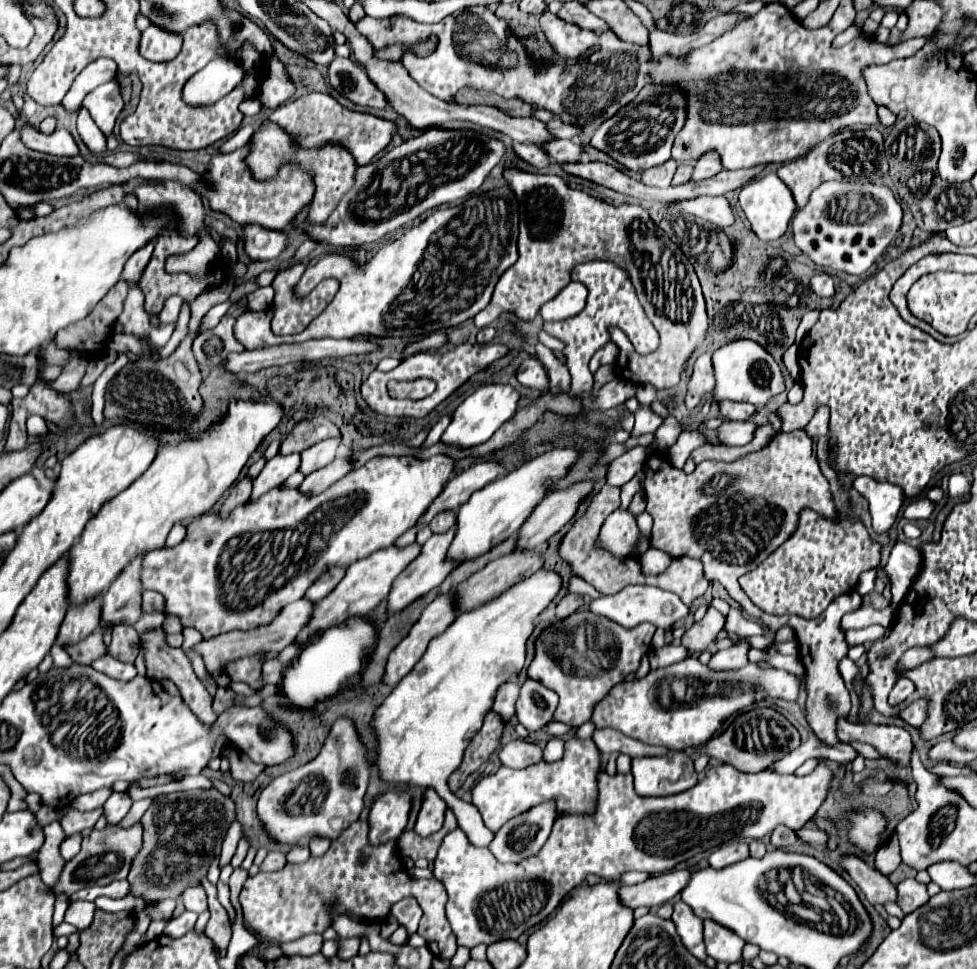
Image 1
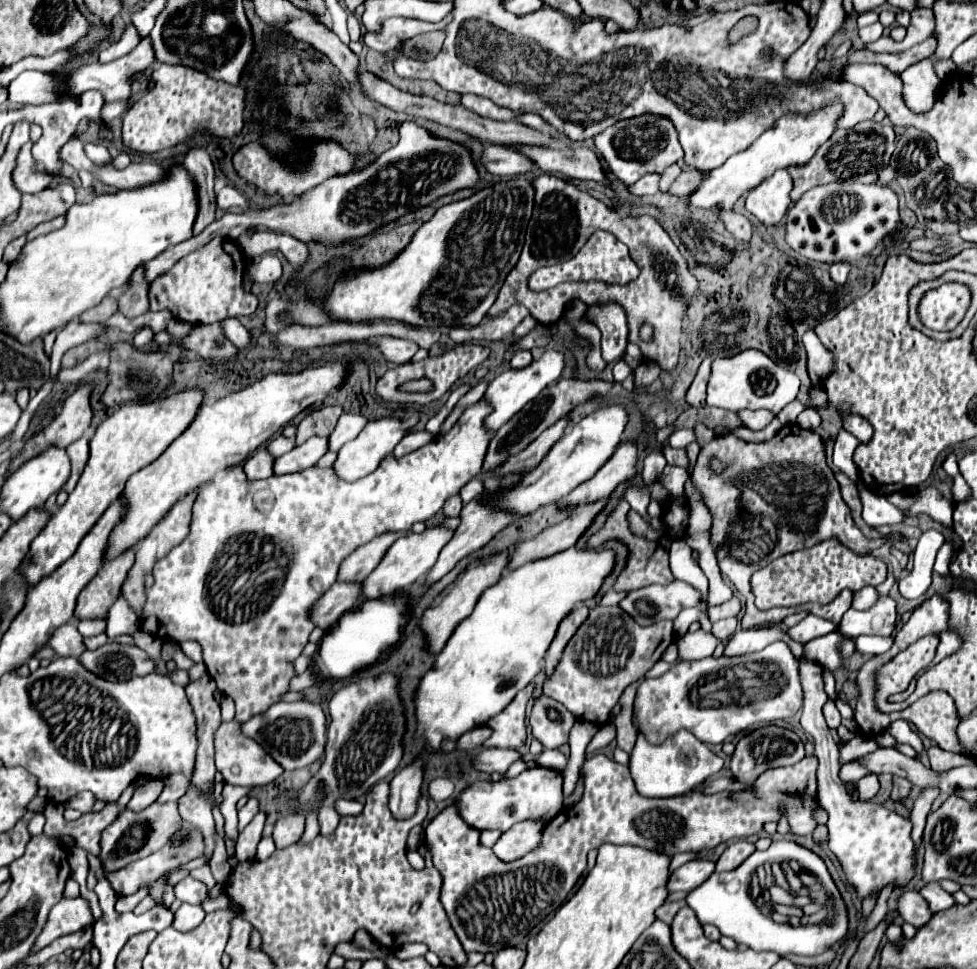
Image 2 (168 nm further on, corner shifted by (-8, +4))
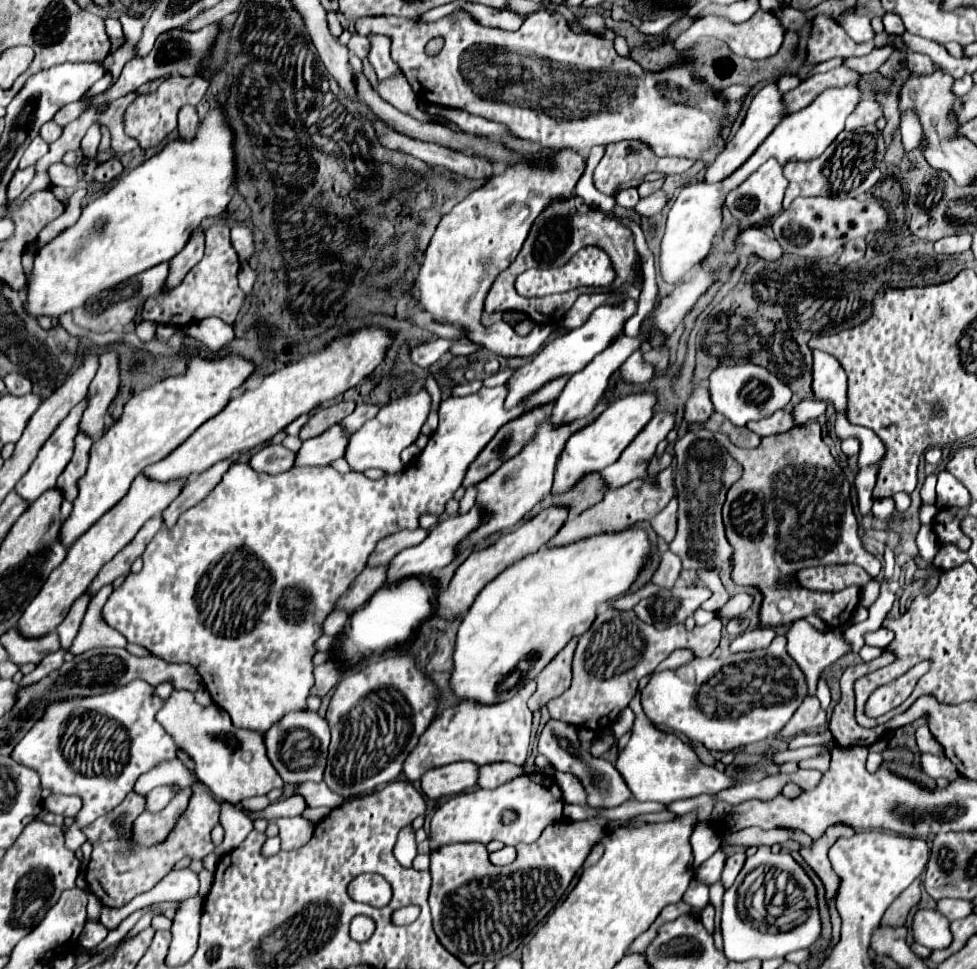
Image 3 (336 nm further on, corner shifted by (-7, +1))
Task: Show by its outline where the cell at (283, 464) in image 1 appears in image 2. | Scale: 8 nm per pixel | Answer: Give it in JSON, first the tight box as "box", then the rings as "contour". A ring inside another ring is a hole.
{"box":[274,437,328,475],"contour":[[[310,437],[306,443],[294,447],[290,453],[282,455],[274,463],[274,473],[284,475],[284,473],[294,473],[308,469],[318,463],[318,459],[328,451],[328,439],[326,437]]]}

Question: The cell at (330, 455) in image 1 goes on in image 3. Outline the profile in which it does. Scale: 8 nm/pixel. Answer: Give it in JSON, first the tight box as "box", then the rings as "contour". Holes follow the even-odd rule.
{"box":[339,404,379,432],"contour":[[[359,404],[349,416],[345,416],[339,424],[347,430],[347,432],[357,432],[369,418],[373,418],[379,412],[379,406],[371,406],[371,404]]]}

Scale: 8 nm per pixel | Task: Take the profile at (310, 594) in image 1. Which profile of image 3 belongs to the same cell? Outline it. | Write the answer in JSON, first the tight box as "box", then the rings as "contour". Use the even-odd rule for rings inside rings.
{"box":[367,528,429,568],"contour":[[[417,528],[417,530],[401,530],[401,532],[395,532],[383,540],[379,540],[377,548],[373,550],[373,554],[369,556],[367,560],[367,566],[373,568],[373,566],[381,566],[381,564],[389,564],[389,560],[401,552],[403,548],[409,548],[409,546],[415,546],[419,542],[425,540],[429,532],[423,530],[423,528]]]}

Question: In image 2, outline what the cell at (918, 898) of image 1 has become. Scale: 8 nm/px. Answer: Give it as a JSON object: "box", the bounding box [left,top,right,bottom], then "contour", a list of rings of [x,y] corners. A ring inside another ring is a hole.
{"box":[920,883,956,913],"contour":[[[936,883],[936,885],[926,885],[926,887],[920,891],[920,895],[930,903],[932,913],[940,913],[940,911],[946,911],[946,909],[950,909],[952,905],[956,905],[954,897],[952,897],[948,891],[944,891],[938,883]]]}

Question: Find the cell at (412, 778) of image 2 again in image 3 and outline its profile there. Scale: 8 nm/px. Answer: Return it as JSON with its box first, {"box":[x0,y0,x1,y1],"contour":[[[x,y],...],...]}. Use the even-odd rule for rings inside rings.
{"box":[403,682,535,782],"contour":[[[529,682],[519,688],[517,696],[507,702],[481,706],[471,700],[459,702],[453,708],[447,708],[439,718],[435,718],[429,728],[419,738],[419,744],[409,752],[403,762],[403,772],[407,780],[415,782],[421,776],[437,766],[447,766],[453,762],[475,762],[475,764],[493,764],[493,762],[513,762],[525,764],[529,750],[529,732],[531,732],[531,710],[527,700],[535,692],[535,682]],[[475,726],[475,728],[473,728]]]}

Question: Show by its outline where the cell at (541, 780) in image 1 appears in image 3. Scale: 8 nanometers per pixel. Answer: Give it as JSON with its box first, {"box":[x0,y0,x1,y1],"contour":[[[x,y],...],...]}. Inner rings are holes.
{"box":[431,774,563,846],"contour":[[[523,774],[513,782],[497,790],[475,788],[449,798],[431,820],[431,846],[443,846],[451,842],[491,842],[501,840],[503,844],[529,844],[535,842],[541,832],[563,818],[562,791],[555,778],[547,776],[549,786],[541,784],[543,774]]]}

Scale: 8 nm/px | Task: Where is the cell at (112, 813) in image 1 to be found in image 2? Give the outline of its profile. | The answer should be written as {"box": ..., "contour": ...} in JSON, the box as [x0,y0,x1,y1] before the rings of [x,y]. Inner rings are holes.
{"box":[128,779,164,811],"contour":[[[160,779],[148,781],[144,787],[140,787],[140,789],[134,793],[134,797],[132,797],[130,803],[128,803],[128,809],[132,809],[132,811],[142,811],[142,809],[146,809],[148,805],[152,805],[152,803],[158,799],[158,795],[162,793],[162,787],[164,787],[164,783],[162,783]]]}

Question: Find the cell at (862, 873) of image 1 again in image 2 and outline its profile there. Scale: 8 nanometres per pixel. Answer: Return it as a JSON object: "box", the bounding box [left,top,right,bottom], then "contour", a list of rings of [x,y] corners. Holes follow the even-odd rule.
{"box":[898,891,932,929],"contour":[[[904,891],[902,893],[902,897],[898,901],[898,913],[906,923],[914,925],[916,929],[926,925],[926,921],[930,921],[930,917],[932,917],[932,911],[926,905],[924,897],[916,891]]]}

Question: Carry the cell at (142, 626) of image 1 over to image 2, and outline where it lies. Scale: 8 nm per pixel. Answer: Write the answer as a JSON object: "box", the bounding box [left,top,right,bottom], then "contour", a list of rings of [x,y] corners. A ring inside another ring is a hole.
{"box":[78,619,106,638],"contour":[[[106,619],[81,620],[78,624],[78,631],[84,638],[99,635],[105,630]]]}

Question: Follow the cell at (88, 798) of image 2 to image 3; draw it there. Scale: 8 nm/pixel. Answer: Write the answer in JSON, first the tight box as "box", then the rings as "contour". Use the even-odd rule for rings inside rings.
{"box":[45,794,81,816],"contour":[[[51,794],[45,800],[45,808],[53,814],[61,814],[61,816],[77,816],[81,810],[81,798],[79,796],[59,796],[59,794]]]}

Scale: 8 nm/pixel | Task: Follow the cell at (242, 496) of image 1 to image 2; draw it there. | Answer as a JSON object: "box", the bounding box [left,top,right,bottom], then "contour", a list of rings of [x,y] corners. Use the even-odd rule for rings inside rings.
{"box":[244,449,274,479],"contour":[[[258,449],[244,461],[244,471],[248,479],[268,479],[274,475],[274,457],[266,449]]]}

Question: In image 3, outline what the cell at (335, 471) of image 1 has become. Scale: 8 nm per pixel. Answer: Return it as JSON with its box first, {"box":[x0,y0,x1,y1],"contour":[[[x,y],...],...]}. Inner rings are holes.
{"box":[345,390,431,474],"contour":[[[411,390],[405,396],[383,406],[375,418],[367,420],[367,424],[351,436],[345,450],[345,460],[351,466],[351,470],[363,472],[363,470],[377,468],[386,474],[395,474],[404,470],[405,466],[400,458],[401,450],[417,440],[421,426],[429,414],[429,404],[431,398],[427,390]]]}

